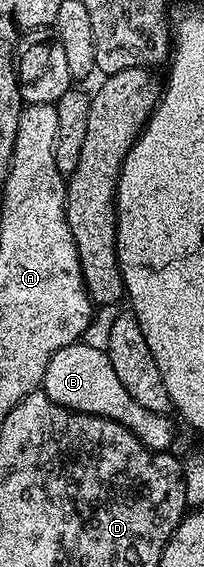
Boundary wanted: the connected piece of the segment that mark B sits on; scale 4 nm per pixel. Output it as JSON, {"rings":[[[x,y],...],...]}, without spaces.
{"rings":[[[77,342],[58,350],[54,358],[46,366],[46,374],[42,391],[55,404],[68,408],[72,412],[84,412],[87,416],[104,416],[107,420],[126,426],[152,452],[166,452],[173,446],[172,439],[176,432],[172,429],[169,418],[163,412],[146,410],[144,406],[130,398],[126,386],[122,386],[118,374],[114,374],[114,366],[110,362],[107,351]]]}

